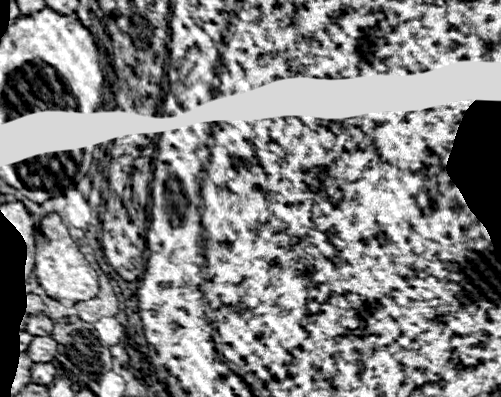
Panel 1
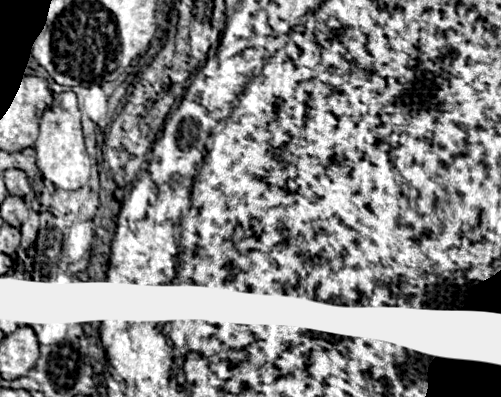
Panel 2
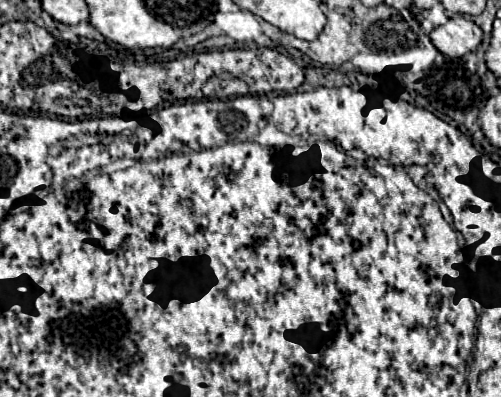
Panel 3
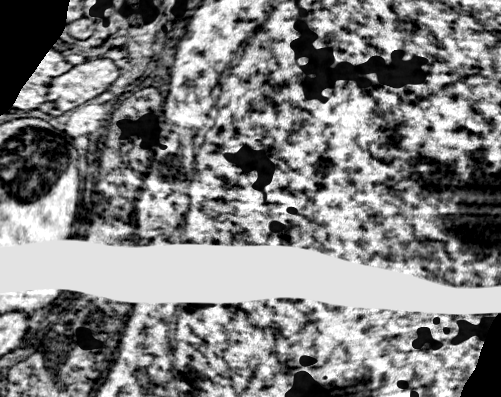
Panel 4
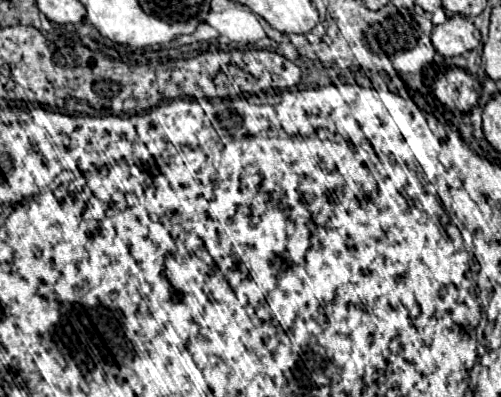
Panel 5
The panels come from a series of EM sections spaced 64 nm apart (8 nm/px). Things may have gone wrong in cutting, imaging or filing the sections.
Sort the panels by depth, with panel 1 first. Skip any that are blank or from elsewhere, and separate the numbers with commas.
1, 2, 3, 4, 5

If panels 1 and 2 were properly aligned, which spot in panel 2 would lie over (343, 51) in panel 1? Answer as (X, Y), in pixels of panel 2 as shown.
(388, 91)

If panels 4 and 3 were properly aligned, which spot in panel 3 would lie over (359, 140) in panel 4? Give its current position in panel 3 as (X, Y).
(318, 288)

